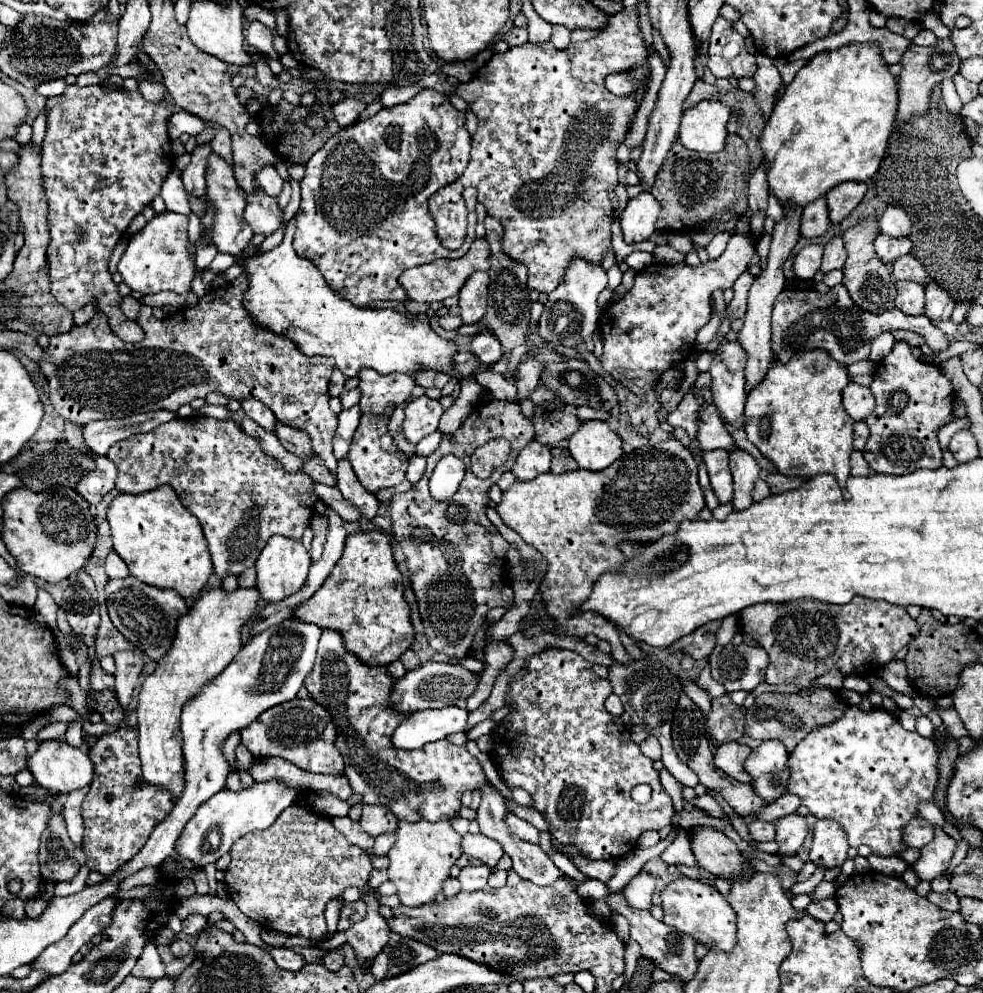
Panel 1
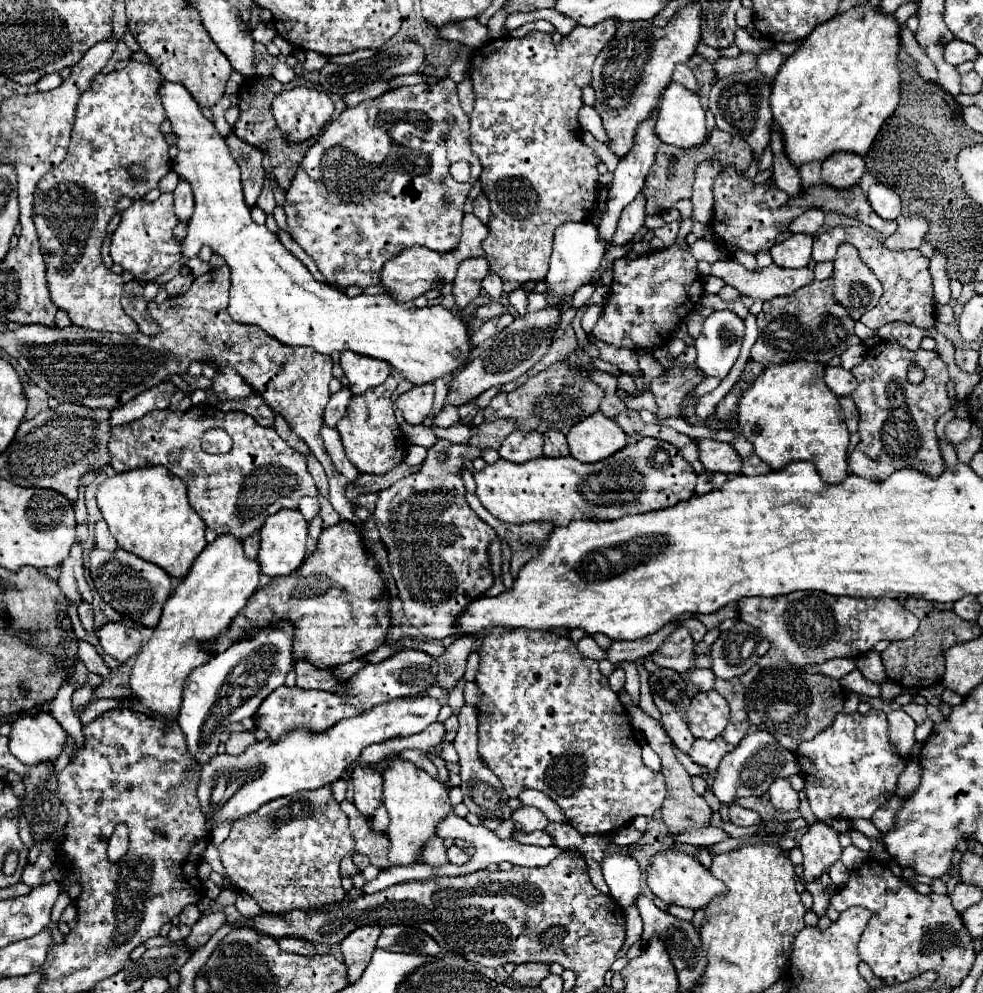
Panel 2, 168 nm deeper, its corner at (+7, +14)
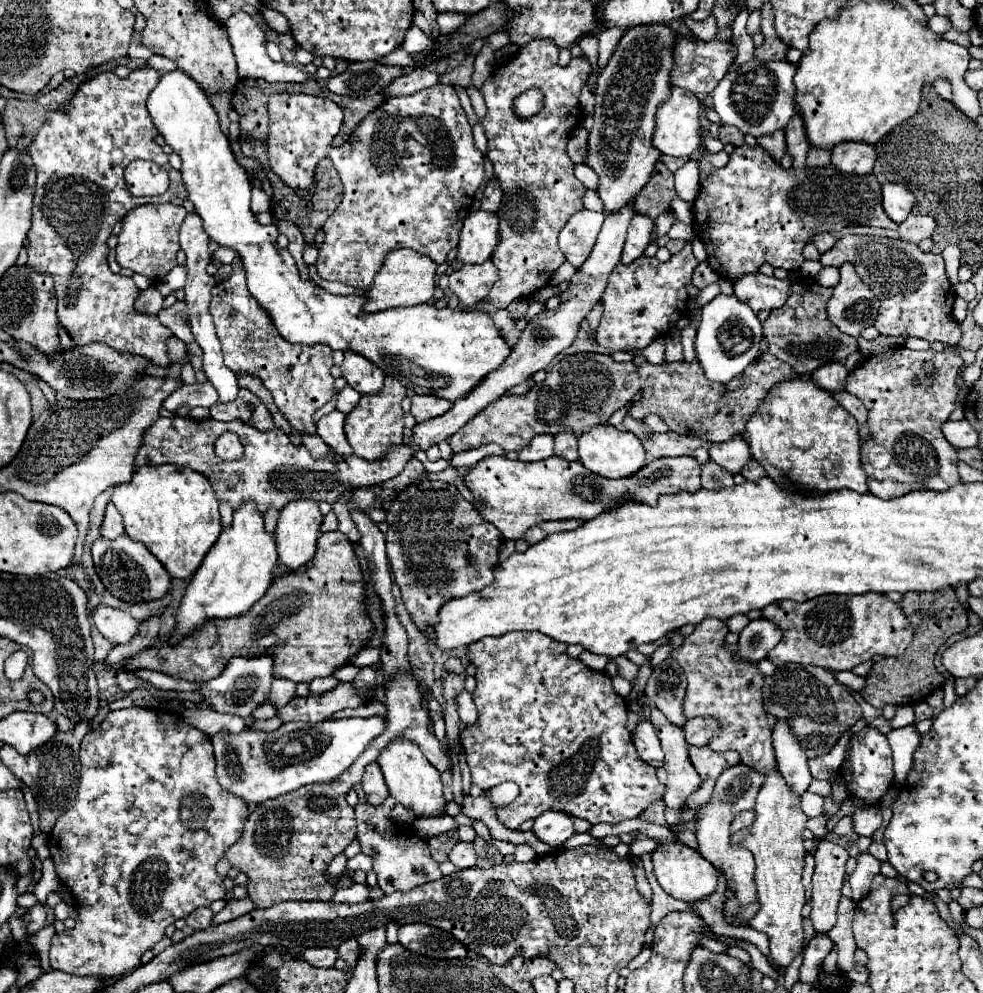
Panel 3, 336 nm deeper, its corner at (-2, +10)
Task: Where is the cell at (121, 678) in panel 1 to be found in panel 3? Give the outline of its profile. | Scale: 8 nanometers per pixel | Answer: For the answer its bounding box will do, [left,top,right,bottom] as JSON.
[91,604,137,644]

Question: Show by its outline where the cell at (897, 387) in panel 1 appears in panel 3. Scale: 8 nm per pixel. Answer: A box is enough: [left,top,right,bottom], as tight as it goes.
[845,346,963,500]

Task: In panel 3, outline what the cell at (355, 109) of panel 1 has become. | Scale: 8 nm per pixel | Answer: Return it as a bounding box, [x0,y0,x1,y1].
[385,70,439,98]

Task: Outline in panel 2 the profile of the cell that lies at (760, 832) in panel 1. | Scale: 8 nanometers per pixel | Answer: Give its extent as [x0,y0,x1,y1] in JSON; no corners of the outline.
[730,804,762,826]

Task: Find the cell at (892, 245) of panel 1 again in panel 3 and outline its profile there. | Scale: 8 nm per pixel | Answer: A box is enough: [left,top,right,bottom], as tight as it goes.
[693,144,897,282]

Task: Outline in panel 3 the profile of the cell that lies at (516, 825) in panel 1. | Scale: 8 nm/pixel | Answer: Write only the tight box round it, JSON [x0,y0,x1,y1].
[533,812,577,848]

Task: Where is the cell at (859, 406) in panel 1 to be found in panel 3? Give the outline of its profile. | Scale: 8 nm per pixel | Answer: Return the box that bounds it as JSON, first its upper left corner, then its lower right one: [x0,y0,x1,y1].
[811,362,849,392]

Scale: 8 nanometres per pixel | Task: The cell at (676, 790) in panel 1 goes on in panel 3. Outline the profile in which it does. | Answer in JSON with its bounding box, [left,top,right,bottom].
[651,708,701,810]

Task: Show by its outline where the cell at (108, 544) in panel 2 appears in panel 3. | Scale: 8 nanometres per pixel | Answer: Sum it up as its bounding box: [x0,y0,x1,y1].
[101,502,123,538]

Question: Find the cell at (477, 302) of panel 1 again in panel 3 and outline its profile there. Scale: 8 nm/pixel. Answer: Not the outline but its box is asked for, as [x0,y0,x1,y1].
[449,260,497,308]

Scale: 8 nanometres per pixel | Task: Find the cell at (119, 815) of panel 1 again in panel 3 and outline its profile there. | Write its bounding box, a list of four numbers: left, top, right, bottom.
[49,708,247,976]

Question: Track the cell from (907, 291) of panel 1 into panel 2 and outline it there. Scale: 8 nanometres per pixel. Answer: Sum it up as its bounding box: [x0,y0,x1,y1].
[812,226,934,330]

